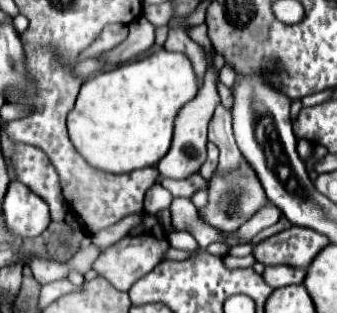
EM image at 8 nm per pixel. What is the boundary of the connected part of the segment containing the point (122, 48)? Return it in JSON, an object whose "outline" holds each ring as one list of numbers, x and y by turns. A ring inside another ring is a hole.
{"outline":[[139,17,137,21,133,21,129,29,129,37,117,47,101,53,99,59,105,61,107,65,121,65,151,49,153,43,155,43,155,27,145,17]]}

